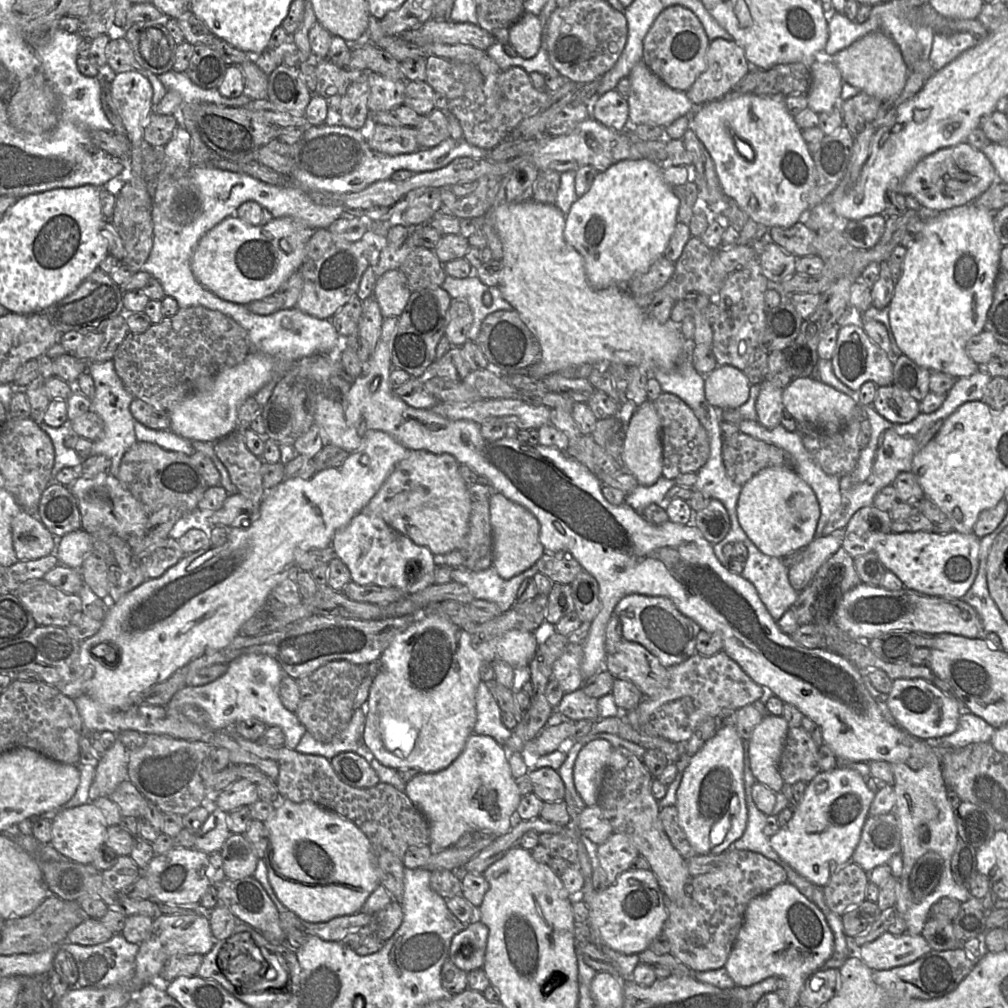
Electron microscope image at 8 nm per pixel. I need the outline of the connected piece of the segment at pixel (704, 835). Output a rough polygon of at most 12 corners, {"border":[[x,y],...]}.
{"border":[[719,727],[677,789],[697,855],[744,833],[744,740]]}

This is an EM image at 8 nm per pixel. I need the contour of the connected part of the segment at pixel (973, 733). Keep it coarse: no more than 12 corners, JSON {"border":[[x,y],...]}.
{"border":[[971,712],[958,729],[926,739],[940,750],[990,742],[996,728]]}

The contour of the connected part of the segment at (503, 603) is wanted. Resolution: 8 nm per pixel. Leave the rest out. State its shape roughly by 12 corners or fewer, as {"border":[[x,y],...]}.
{"border":[[459,550],[434,557],[450,568],[452,581],[474,599],[495,603],[502,613],[516,604],[535,564],[504,580],[493,565],[470,570]]}

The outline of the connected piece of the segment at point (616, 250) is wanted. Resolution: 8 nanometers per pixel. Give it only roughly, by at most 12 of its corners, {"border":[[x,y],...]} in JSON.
{"border":[[622,160],[566,214],[592,287],[663,256],[693,165]]}

